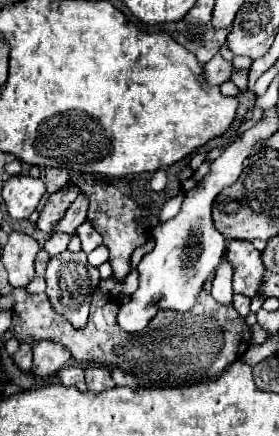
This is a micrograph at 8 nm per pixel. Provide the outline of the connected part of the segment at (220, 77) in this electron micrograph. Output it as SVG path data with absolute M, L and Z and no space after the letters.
M216 54L206 66L204 66L204 72L206 72L206 82L208 84L214 84L214 86L220 86L224 82L228 82L232 78L232 72L234 72L234 66L232 62L224 60L220 54Z

